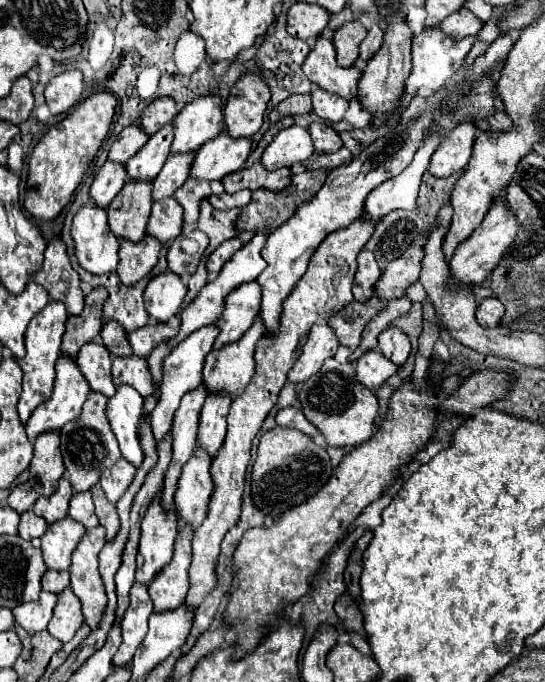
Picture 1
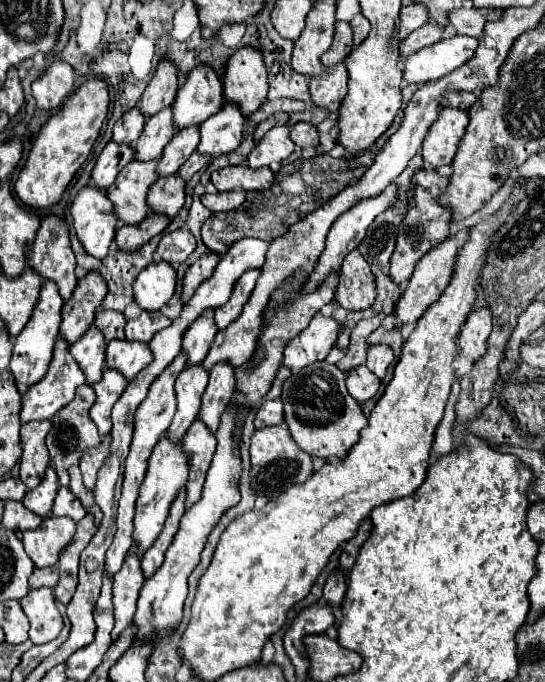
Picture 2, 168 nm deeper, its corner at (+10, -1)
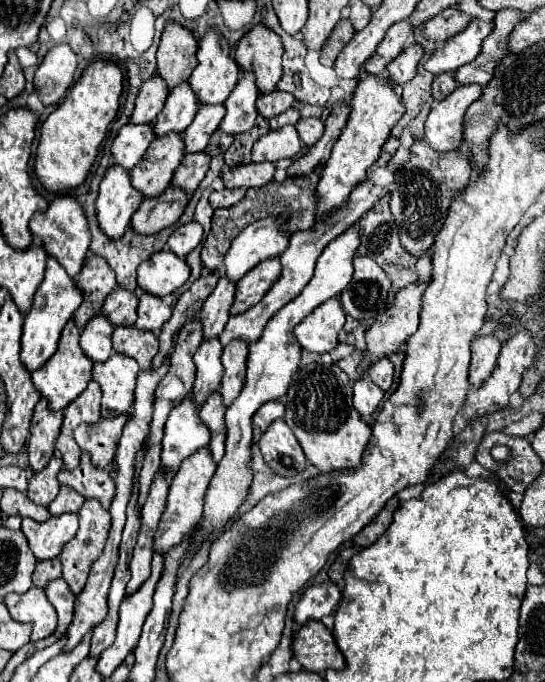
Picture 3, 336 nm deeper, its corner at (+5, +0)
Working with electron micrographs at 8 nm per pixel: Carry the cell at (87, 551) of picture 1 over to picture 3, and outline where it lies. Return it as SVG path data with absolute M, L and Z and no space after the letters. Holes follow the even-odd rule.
M87 499L81 509L79 509L79 531L77 535L65 543L63 551L61 551L61 563L63 563L63 579L67 581L67 585L71 587L71 591L77 595L83 591L83 585L87 581L87 573L91 569L91 563L99 557L99 553L103 553L105 541L107 541L107 533L111 529L111 517L109 511L101 507L99 501L95 499Z

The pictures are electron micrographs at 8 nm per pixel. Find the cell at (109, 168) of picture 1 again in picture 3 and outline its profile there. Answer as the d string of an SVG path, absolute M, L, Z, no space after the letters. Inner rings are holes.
M129 123L121 127L111 147L111 153L117 165L123 165L125 169L133 169L143 159L143 153L155 139L155 133L151 133L151 125L153 123L145 123L145 125Z

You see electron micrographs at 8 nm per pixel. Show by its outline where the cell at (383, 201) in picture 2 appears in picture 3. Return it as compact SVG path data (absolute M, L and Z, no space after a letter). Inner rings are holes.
M353 225L351 229L347 229L341 237L337 237L335 241L331 241L323 249L323 253L317 259L313 279L305 285L305 289L299 293L299 297L289 301L279 313L275 313L275 317L271 317L271 321L267 323L267 329L263 331L263 337L259 337L259 341L253 341L249 345L247 381L243 385L241 395L233 401L233 405L225 413L225 421L227 421L225 447L227 447L227 451L225 451L225 457L219 461L217 471L211 479L211 485L207 489L205 513L199 523L199 531L195 533L195 537L191 541L189 555L193 555L199 549L203 537L207 537L215 531L221 531L225 527L225 523L241 507L241 503L249 491L249 485L251 485L251 467L249 467L249 463L251 463L251 417L263 403L283 397L289 389L291 377L297 371L299 361L301 361L301 345L295 341L295 335L293 335L295 325L301 323L315 307L319 307L327 299L335 297L337 293L341 293L341 289L345 289L349 285L351 275L353 275L353 257L359 247L359 233L357 231L359 231L359 225Z

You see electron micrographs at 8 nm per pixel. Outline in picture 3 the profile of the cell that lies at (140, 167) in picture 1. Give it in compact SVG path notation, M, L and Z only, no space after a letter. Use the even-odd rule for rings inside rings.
M181 83L175 89L171 89L163 111L155 119L155 133L167 135L171 131L185 131L195 113L199 109L199 101L195 101L195 93L191 93L191 85Z

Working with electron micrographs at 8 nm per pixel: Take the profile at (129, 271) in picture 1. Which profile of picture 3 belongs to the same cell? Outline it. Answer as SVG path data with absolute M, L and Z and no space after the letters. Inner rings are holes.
M169 185L159 197L143 199L141 207L131 219L131 227L137 233L159 233L161 229L167 229L179 221L187 203L187 193L183 193L179 187Z

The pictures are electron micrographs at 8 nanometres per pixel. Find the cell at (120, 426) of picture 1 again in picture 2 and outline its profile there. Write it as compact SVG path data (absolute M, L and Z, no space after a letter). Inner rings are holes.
M104 370L104 378L92 386L96 392L96 402L90 410L90 418L98 426L100 436L110 434L110 430L112 430L110 410L118 402L118 398L126 390L126 386L128 386L128 382L118 370Z

